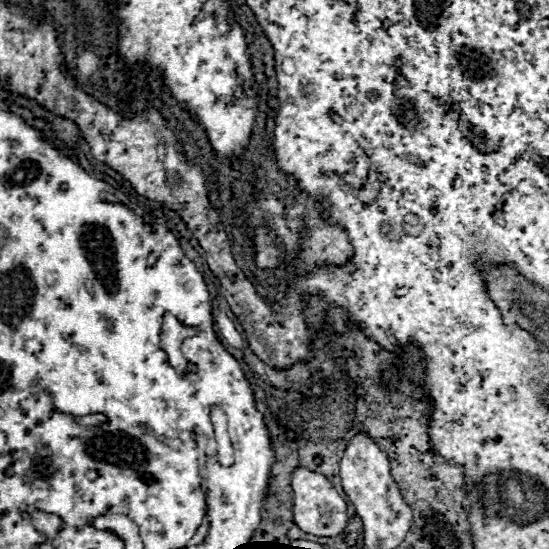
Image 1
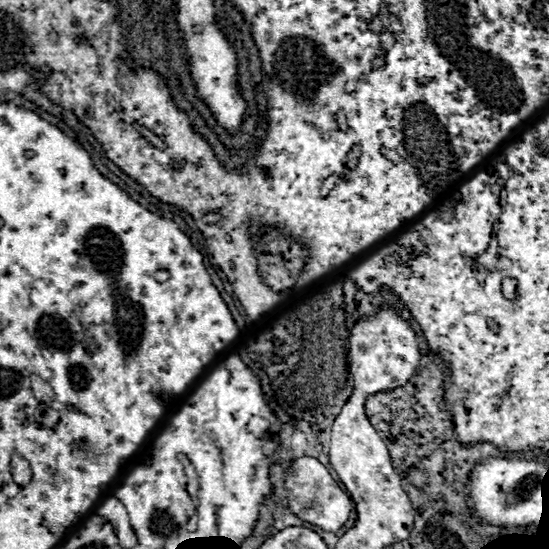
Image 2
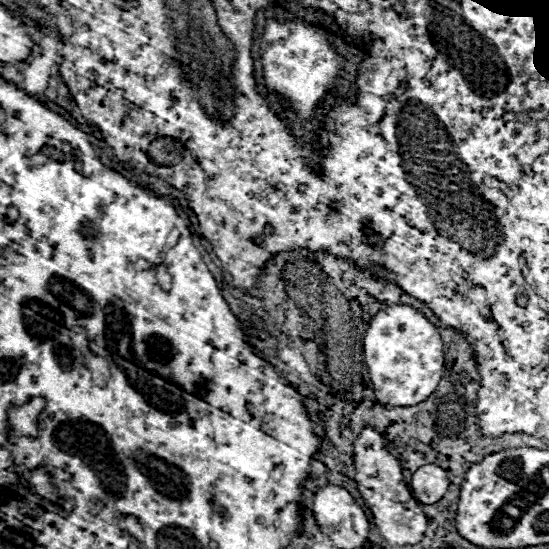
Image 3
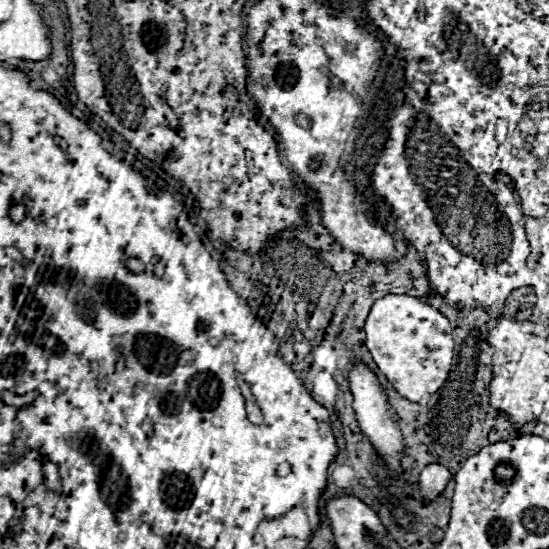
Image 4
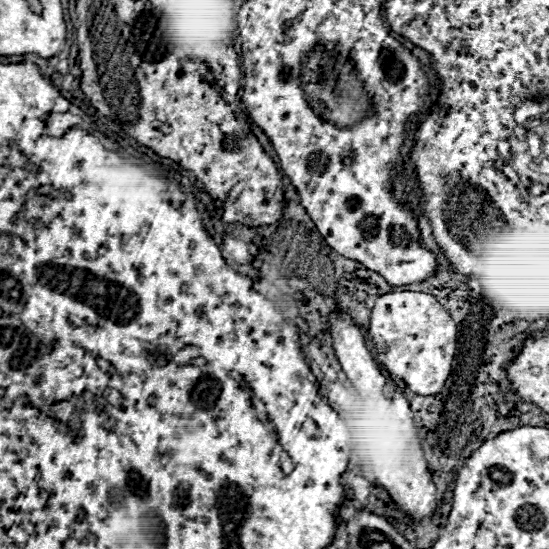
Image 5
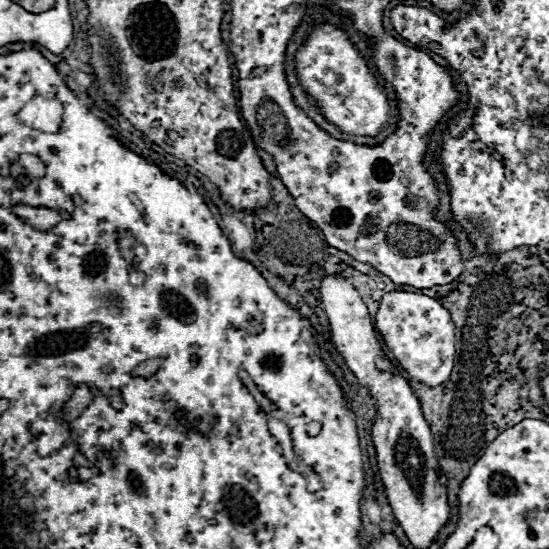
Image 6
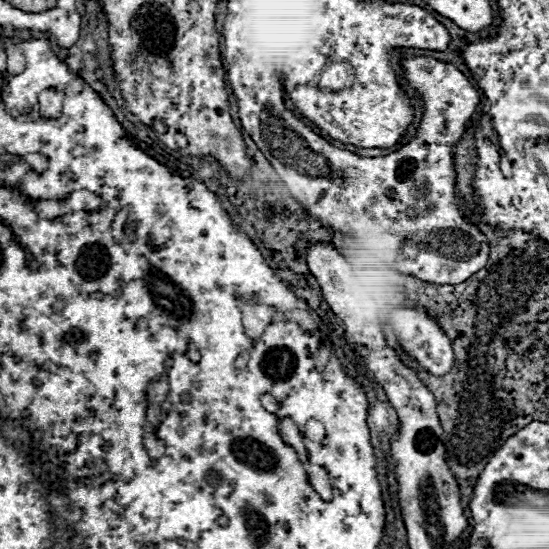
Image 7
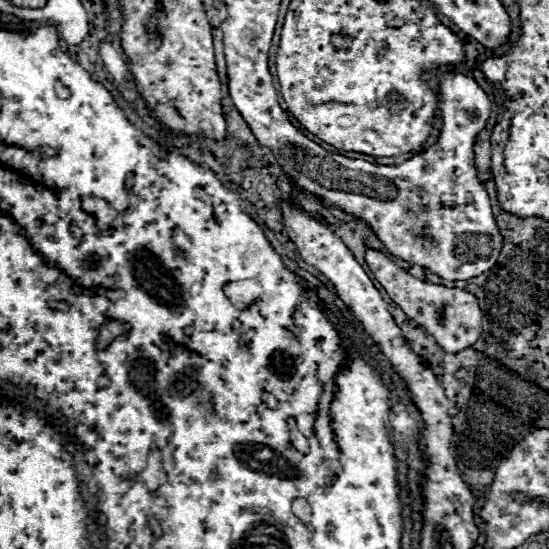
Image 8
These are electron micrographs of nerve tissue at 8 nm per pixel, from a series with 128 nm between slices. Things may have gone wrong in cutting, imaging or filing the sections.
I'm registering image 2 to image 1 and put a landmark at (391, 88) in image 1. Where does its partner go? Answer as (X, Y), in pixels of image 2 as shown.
(402, 101)

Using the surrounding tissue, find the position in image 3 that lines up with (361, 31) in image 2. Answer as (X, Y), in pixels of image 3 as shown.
(352, 21)

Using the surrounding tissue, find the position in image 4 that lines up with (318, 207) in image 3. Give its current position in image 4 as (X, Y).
(318, 207)

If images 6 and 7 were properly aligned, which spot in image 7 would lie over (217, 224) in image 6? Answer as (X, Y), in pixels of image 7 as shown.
(217, 224)

